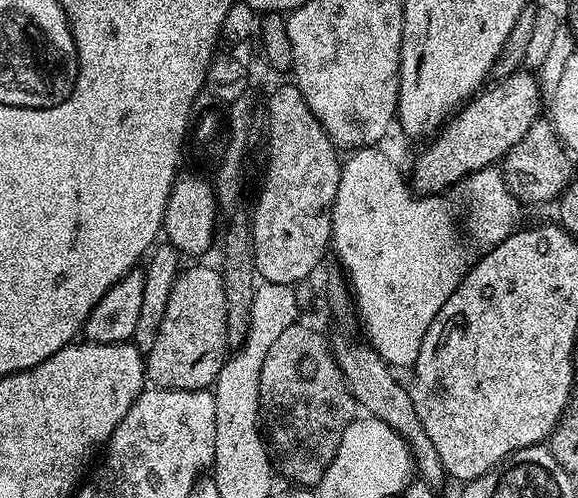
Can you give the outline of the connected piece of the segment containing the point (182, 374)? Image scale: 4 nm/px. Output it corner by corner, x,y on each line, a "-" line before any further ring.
203,262
196,264
199,264
196,268
184,267
173,282
173,290
161,318
161,330
157,330
157,342
153,342
153,350
145,354
145,376
156,388
190,392
210,389
229,355
226,342
225,286
222,284
220,269
215,266
206,268

